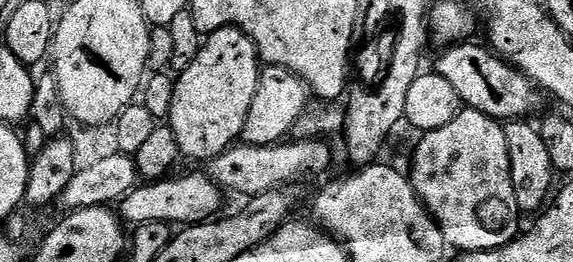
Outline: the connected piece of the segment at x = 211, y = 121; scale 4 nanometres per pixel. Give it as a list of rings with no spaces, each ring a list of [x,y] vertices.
[[[220,28],[207,33],[198,58],[175,77],[174,102],[167,123],[180,147],[181,157],[212,161],[240,140],[250,102],[258,90],[262,61],[246,33],[237,28]]]

